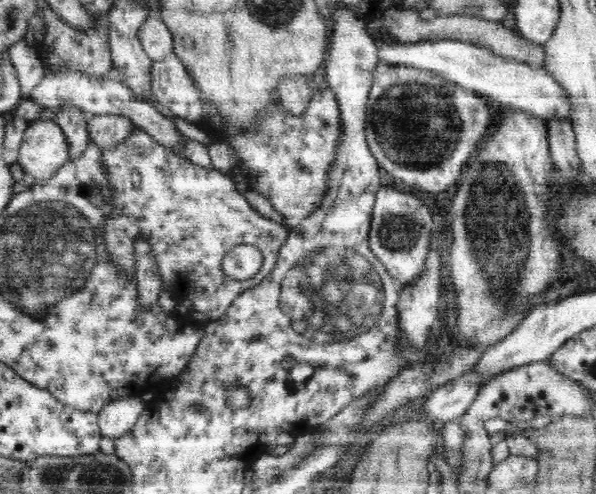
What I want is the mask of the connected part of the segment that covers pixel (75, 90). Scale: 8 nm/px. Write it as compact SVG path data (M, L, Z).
M64 71L54 74L46 74L44 79L32 90L28 97L45 109L56 109L60 105L75 105L87 115L123 115L129 117L138 129L143 130L155 142L170 150L174 157L184 157L182 147L184 147L185 136L176 128L172 119L164 116L156 108L135 95L125 85L111 76L107 79L93 79L85 73L77 71Z

